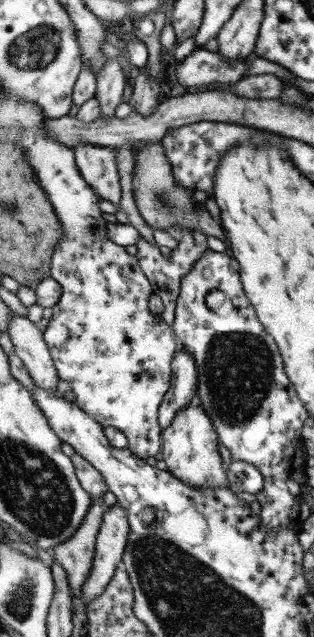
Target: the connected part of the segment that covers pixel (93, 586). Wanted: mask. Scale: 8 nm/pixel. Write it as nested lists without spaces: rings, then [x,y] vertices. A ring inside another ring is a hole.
[[[119,503],[114,507],[105,508],[104,521],[97,536],[92,572],[84,584],[83,602],[86,604],[86,611],[92,601],[104,594],[119,567],[123,567],[129,534],[128,511]]]

